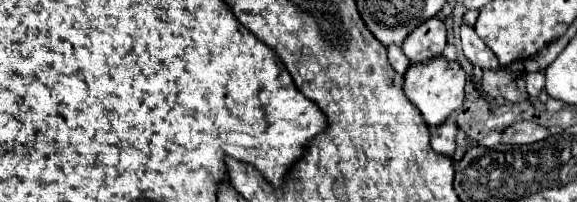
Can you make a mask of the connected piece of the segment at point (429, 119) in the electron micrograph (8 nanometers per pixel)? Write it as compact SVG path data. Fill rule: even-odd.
M445 58L429 60L427 64L411 64L405 72L403 92L405 96L419 108L427 126L441 126L455 110L461 108L465 98L465 72L457 62L449 62Z

